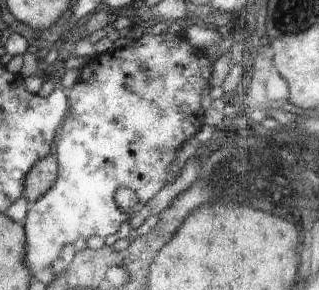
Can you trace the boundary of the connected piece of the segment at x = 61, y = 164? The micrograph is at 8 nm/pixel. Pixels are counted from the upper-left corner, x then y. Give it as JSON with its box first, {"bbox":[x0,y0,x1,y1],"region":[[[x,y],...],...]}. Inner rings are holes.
{"bbox":[23,30,213,274],"region":[[[174,30],[161,35],[146,33],[133,39],[127,47],[112,48],[85,63],[76,84],[66,89],[70,97],[71,114],[63,121],[63,128],[55,143],[57,178],[45,194],[27,203],[28,211],[23,222],[27,230],[27,242],[31,242],[31,246],[27,246],[27,266],[31,266],[31,274],[52,267],[63,246],[69,242],[115,234],[123,222],[128,222],[168,184],[167,171],[175,162],[181,146],[203,126],[201,92],[209,83],[213,66],[207,56],[206,49],[194,47],[185,34]],[[119,186],[128,186],[137,195],[138,203],[129,212],[119,210],[115,202],[115,190]]]}

